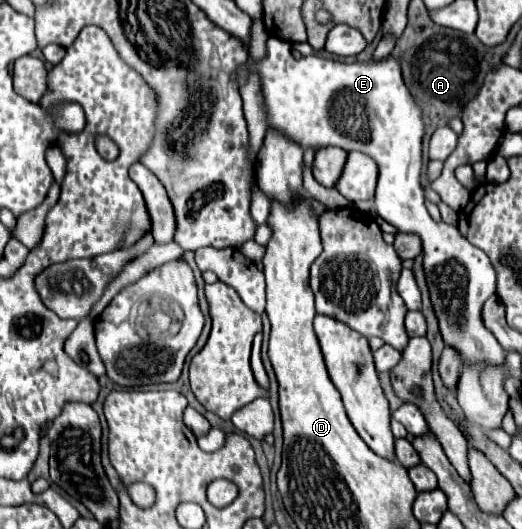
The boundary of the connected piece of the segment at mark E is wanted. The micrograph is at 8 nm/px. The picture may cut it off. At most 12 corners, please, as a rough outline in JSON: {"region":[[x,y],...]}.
{"region":[[268,37],[268,129],[382,167],[376,213],[418,233],[446,345],[496,365],[490,259],[424,205],[420,105],[400,61],[292,57]]}

